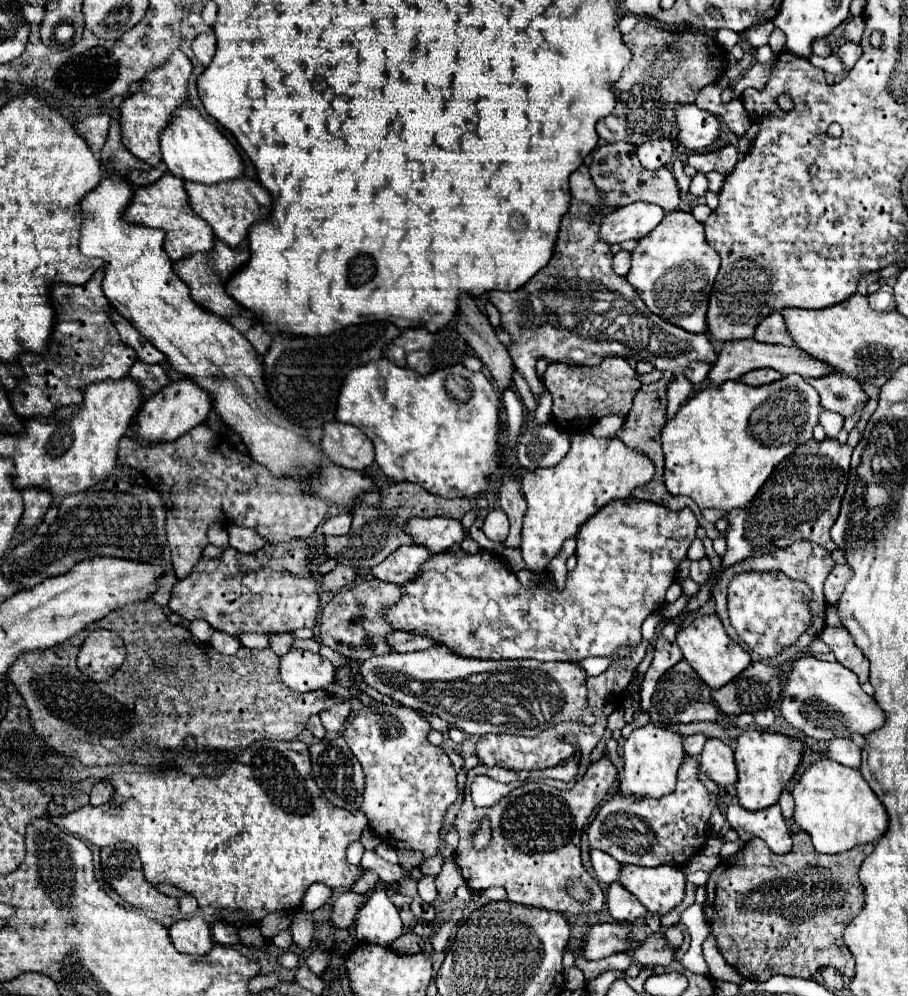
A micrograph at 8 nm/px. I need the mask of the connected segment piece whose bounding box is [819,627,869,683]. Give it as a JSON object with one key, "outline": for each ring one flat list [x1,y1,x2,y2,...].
{"outline":[[825,627,823,633,819,635,819,639,833,649,837,661,841,665,845,665,847,669,851,669,859,677,861,683,869,681,869,661,857,649,857,645,853,645,853,637,845,629,841,629,841,627]]}

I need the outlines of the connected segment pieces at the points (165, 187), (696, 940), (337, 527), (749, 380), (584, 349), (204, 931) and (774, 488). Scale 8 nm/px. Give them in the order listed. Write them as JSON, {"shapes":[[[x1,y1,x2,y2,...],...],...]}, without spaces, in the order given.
{"shapes":[[[171,173,163,175,155,185,139,187,133,191,133,199,125,209,125,219,129,223,143,223,145,227,157,227,165,231,163,249,171,257,171,261,179,261,187,255,193,255,197,251,207,253,213,249,213,229,205,219,201,219,187,201,187,193,183,191,183,181]],[[691,935,691,945,689,945,689,949,685,951,685,955,681,957,681,965,683,965,687,971,691,971,691,973,703,973,703,975,709,973,707,963,705,963,705,959,703,959,703,955,701,955,701,937]],[[343,511,337,517,327,519,321,525,321,531,323,531,323,535,347,535,349,533,349,527,351,527,351,515]],[[755,369,755,371,745,373,739,381,745,383,745,385,751,385,751,387,759,387,759,385,773,383,775,379,779,381,779,379,783,379,783,375,779,371,775,371,775,369]],[[581,165,571,175,569,183,571,183,571,205,569,205,567,215,563,217,559,239,557,239,557,249,549,265,543,267,527,285,523,285,517,291,487,293,489,301,501,313,501,327,513,339,513,345,509,347,509,355,515,363,515,369,521,371,523,375,529,375,531,371,535,371,535,361,541,357,547,359,549,363,567,363,567,365,599,365,605,357,611,357,611,355,633,359,633,361,649,361,661,371,673,371,677,377,677,395,669,395,669,407,667,407,667,415,673,417,677,413,677,407,683,401,687,401,691,393,691,383,683,379,683,371,687,369,689,361,713,363,717,355,713,353,713,347,707,335,685,333,683,329,677,329,675,325,663,321,661,317,655,317,647,309,647,305,643,305,641,297,635,293,629,281,625,277,619,277,611,269,613,253,609,245,601,241,599,225,601,225,601,219,607,213,613,213,617,207,603,207,601,193,591,181,589,169]],[[189,917,169,927,171,941,179,953,205,957,213,949,209,925,201,917]],[[809,439,807,443,799,445,789,457,785,457,773,471,773,475,765,481,765,485,759,489,757,499,753,499,745,509,733,509,727,515,727,551,721,557,721,567,719,573,723,573,727,567,735,565,737,561,743,561,747,557,755,557,761,553,769,553,771,549,783,549,787,545,793,545,795,541,807,539,807,541,829,541,829,551,835,551,837,545,831,541,829,529,837,521,841,499,845,493,847,485,847,473,849,473,849,461,851,461,851,451,847,443,841,445,837,439,823,439,815,441]]]}

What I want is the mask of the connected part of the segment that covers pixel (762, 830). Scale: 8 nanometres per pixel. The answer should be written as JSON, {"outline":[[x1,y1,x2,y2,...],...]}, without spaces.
{"outline":[[731,803,725,813,731,829,739,833,741,841,759,837,773,853,791,851,791,833,785,825,779,805,771,805,761,811,747,811,737,803]]}

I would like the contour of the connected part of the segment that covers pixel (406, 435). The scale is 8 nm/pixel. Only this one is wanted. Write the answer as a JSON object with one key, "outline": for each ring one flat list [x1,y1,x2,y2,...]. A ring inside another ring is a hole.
{"outline":[[379,359,369,365,357,367,347,375,339,393,335,417,341,423,359,427,373,441,375,461,389,479,423,485,429,493,441,495,445,499,473,499,487,491,485,481,503,463,503,453,499,447,499,409,501,393,497,391,497,387,493,387,485,373,473,373,463,365,453,365,423,377,411,369,397,367,389,359],[427,451,433,451,433,457,429,457]]}

